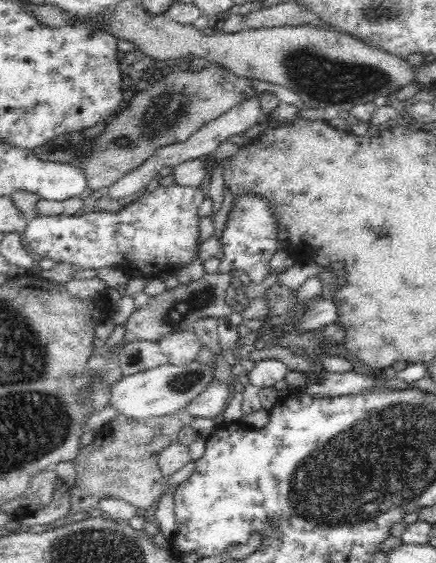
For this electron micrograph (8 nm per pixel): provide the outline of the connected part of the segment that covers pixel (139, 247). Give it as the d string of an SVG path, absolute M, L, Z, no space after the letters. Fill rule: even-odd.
M177 184L162 186L159 185L154 191L143 195L131 203L127 204L124 208L121 208L119 212L89 212L81 216L38 216L37 218L31 219L26 223L23 236L27 240L27 244L31 250L33 250L40 258L51 259L57 264L71 264L80 266L80 269L117 269L123 271L129 279L134 278L155 278L159 272L163 270L171 270L171 268L184 268L186 265L190 264L193 259L196 258L198 254L199 245L199 215L197 215L197 208L199 204L203 202L206 197L205 191L201 190L199 187L194 186L179 186Z

